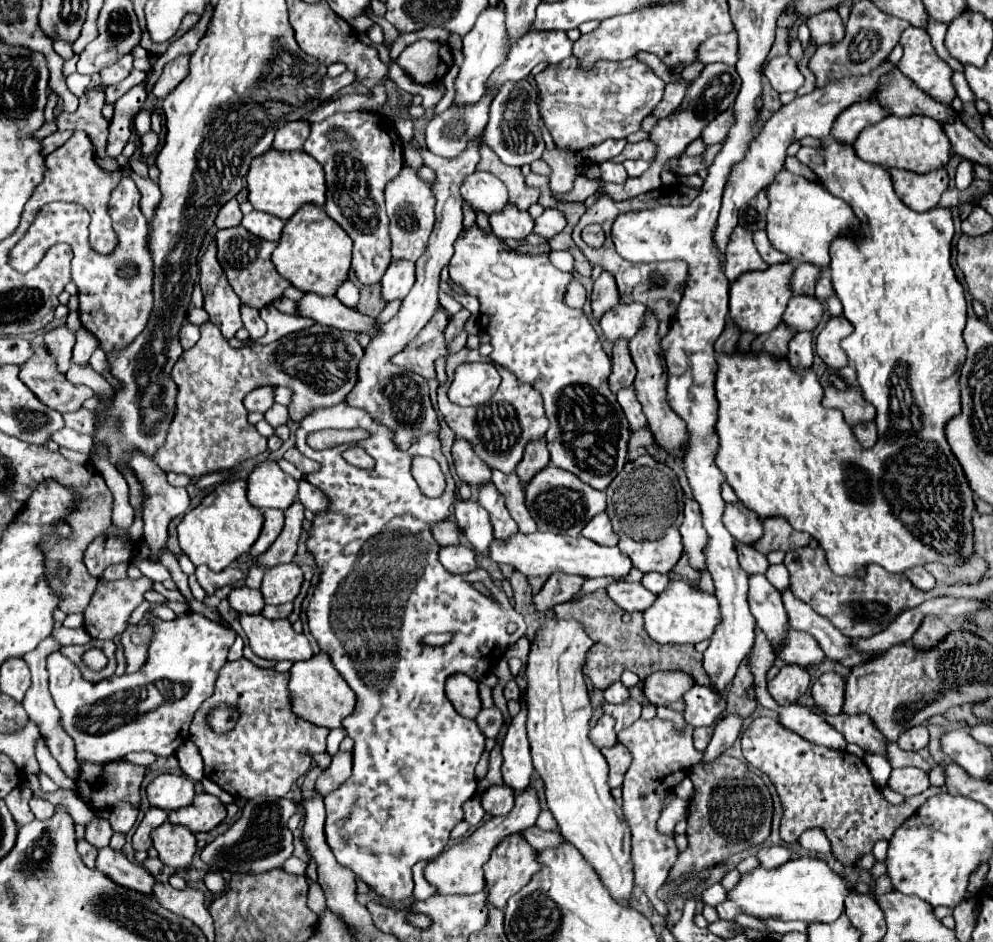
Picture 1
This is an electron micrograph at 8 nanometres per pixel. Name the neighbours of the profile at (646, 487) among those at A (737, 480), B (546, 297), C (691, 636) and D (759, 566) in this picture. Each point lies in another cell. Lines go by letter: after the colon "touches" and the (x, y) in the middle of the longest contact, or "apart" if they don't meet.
A: apart
B: touches (617, 474)
C: touches (658, 572)
D: apart

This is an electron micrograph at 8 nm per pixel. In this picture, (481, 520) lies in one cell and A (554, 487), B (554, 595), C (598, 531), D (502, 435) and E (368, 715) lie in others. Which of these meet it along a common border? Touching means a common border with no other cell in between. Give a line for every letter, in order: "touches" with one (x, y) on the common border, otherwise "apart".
A: apart
B: apart
C: apart
D: apart
E: touches (454, 503)

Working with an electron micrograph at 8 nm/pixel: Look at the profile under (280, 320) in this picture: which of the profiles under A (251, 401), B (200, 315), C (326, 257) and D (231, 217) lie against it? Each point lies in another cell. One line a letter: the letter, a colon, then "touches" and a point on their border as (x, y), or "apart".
A: apart
B: apart
C: apart
D: apart

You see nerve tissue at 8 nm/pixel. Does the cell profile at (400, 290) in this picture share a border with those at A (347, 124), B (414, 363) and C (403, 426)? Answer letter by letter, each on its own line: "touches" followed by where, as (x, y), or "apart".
A: touches (383, 273)
B: apart
C: touches (414, 281)

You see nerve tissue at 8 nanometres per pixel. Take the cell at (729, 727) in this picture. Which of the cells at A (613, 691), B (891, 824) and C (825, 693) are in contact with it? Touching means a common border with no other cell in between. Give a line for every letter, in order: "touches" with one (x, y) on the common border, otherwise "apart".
A: apart
B: touches (742, 730)
C: apart

